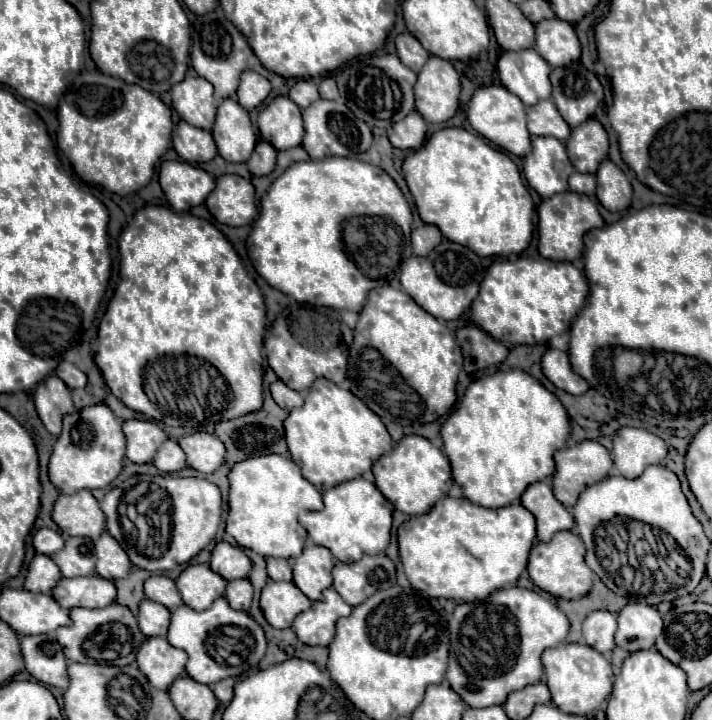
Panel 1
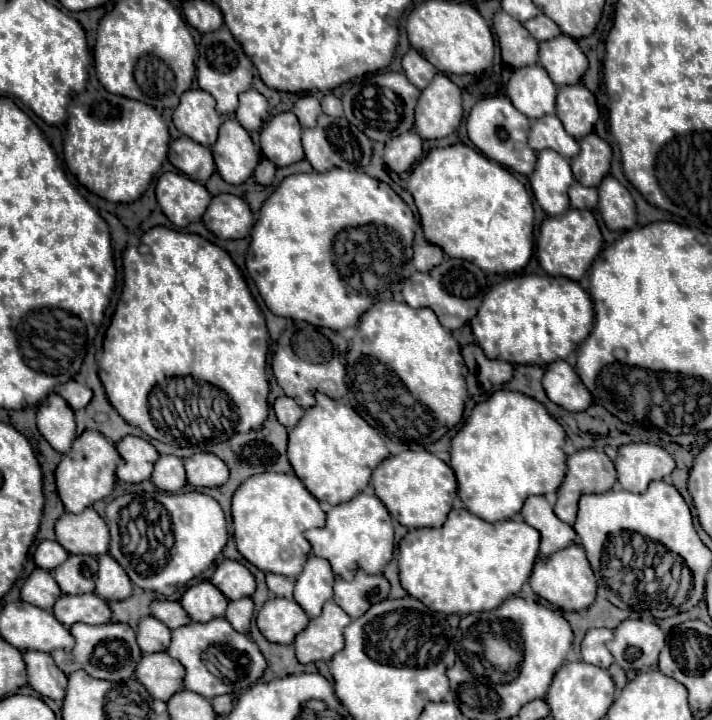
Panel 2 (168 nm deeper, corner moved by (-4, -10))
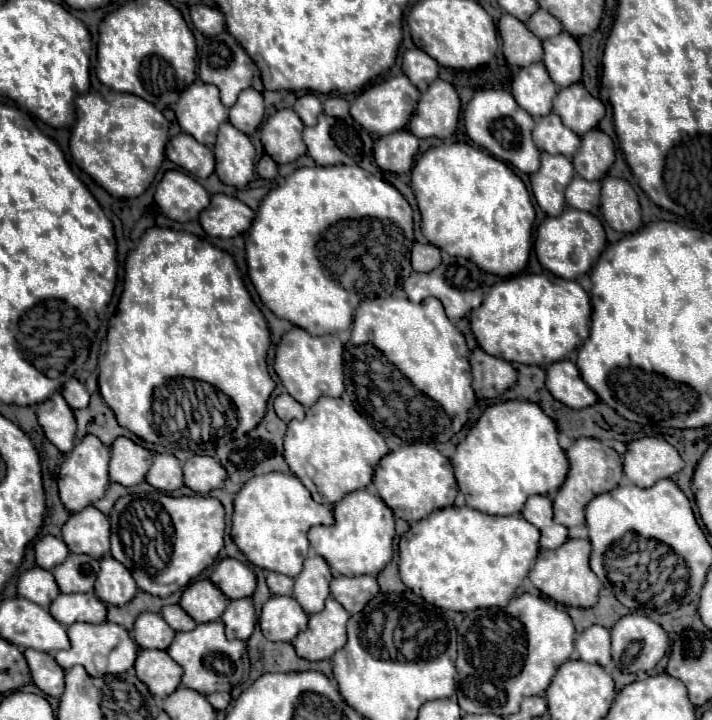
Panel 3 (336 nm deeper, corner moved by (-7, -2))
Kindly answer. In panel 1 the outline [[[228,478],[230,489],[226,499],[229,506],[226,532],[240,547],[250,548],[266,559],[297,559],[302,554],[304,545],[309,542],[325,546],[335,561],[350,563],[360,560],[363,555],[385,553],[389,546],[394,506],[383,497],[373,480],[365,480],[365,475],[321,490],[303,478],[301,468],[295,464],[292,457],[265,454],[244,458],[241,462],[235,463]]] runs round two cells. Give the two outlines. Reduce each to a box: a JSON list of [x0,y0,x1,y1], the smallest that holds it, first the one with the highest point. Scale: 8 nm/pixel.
[[226,454,323,559],[298,475,394,562]]

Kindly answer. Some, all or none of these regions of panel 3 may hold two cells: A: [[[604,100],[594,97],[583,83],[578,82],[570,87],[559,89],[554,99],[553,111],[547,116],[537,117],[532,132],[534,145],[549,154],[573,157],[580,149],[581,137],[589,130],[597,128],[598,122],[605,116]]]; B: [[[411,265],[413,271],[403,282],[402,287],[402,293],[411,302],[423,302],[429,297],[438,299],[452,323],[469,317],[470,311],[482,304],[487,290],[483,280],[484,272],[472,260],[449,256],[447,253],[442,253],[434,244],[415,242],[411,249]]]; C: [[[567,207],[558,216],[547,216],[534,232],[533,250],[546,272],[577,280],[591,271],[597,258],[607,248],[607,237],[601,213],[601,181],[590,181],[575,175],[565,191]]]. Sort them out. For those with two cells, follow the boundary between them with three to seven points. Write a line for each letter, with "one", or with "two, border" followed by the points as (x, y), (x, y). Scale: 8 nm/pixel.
A: two, border (552, 111), (555, 111), (560, 119), (580, 137)
B: two, border (442, 253), (440, 262), (432, 271), (413, 271)
C: two, border (568, 206), (576, 207), (583, 211), (590, 211), (599, 216)

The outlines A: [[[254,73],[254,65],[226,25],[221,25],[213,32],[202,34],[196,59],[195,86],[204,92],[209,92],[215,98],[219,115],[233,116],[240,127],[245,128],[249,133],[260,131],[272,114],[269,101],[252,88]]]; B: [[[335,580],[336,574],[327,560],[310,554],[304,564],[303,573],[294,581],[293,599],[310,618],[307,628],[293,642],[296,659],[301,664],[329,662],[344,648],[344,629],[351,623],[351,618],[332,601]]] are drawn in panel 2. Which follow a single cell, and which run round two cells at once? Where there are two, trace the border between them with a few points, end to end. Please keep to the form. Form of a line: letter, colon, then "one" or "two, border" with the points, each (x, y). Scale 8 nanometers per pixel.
A: two, border (251, 88), (245, 90), (238, 97), (238, 105), (233, 115)
B: two, border (331, 601), (328, 600), (322, 606), (318, 616), (310, 618)

